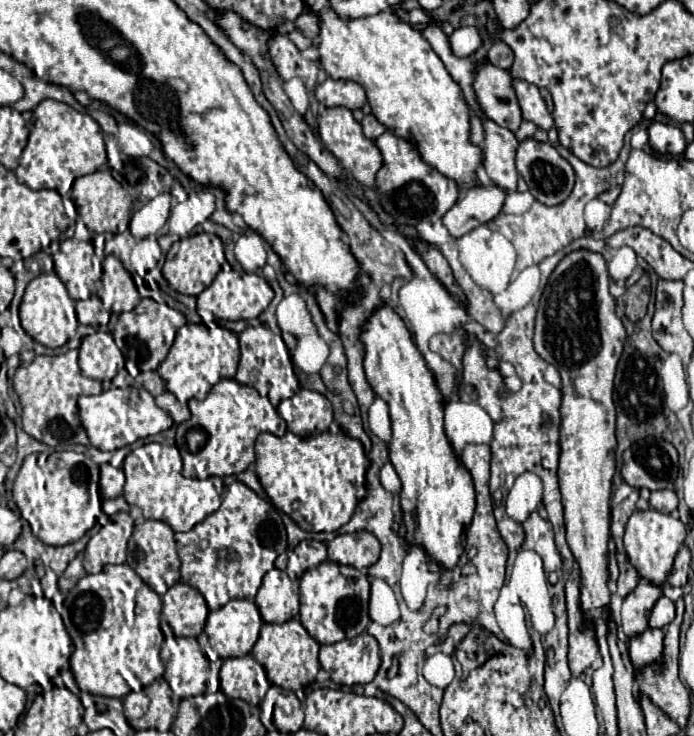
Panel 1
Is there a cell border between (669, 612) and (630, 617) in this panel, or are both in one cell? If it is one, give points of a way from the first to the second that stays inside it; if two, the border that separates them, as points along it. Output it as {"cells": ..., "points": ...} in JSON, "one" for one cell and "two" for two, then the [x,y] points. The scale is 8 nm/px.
{"cells":"two","points":[[650,627],[648,621],[653,606],[657,603],[657,600],[659,600],[659,598],[662,595]]}

